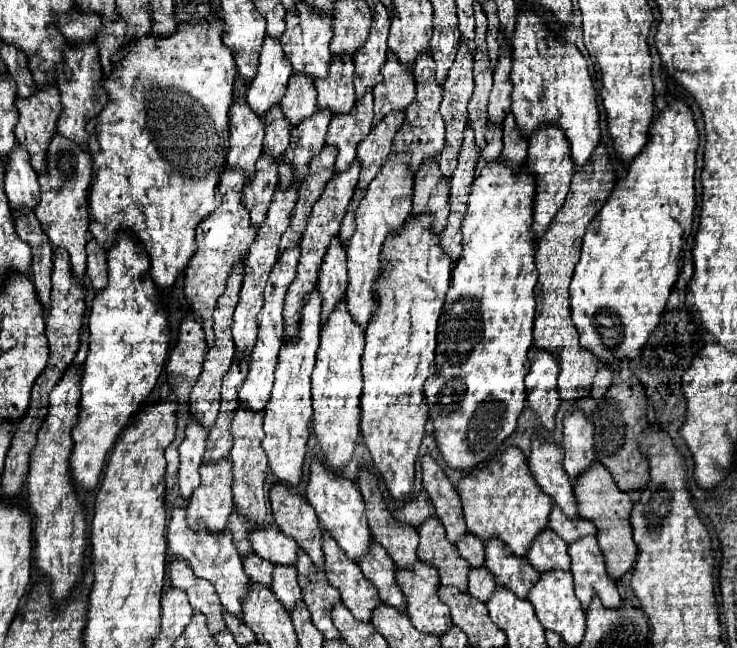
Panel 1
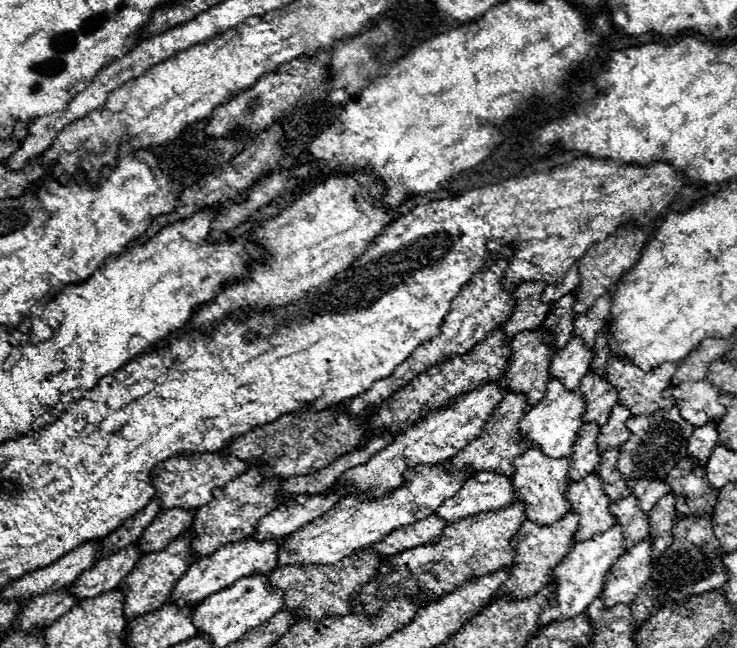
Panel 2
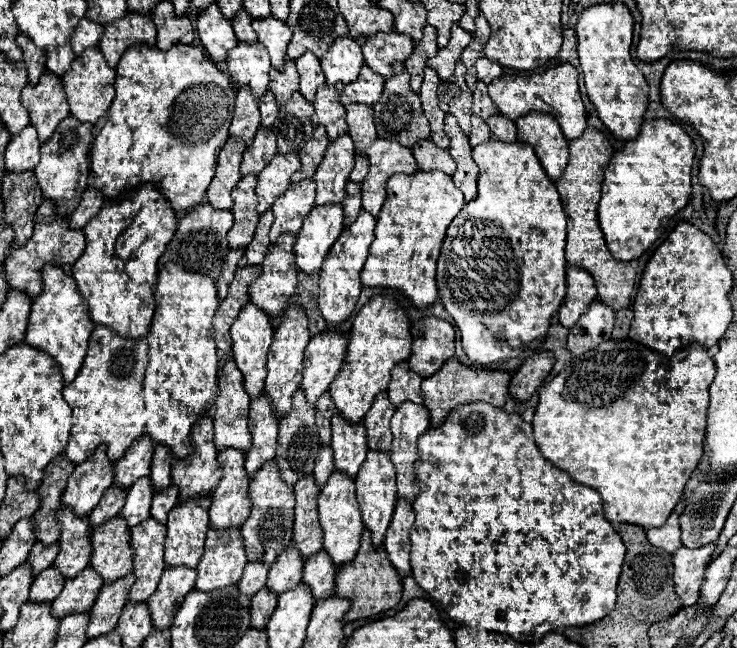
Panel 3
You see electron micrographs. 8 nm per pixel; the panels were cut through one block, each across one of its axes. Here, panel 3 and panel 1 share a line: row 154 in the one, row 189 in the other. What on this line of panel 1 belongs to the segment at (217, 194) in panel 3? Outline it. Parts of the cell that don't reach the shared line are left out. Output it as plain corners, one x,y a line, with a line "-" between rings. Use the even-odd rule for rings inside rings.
226,166
224,172
220,174
218,184
220,184
218,190
222,194
222,204
198,224
198,228
196,228
198,248
188,262
186,278
184,278
184,296
190,302
190,308
194,310
194,314
198,314
202,318
202,326
204,326
208,346
214,344
212,312
216,308
218,298
222,296
222,292
226,288
228,274
230,274
232,266
236,264
236,260
240,256
248,254
248,250
250,250
250,246
254,244
254,238
256,238
256,230
250,224
248,210
240,202
242,188
246,184
246,176
242,174
242,170
230,170
230,166

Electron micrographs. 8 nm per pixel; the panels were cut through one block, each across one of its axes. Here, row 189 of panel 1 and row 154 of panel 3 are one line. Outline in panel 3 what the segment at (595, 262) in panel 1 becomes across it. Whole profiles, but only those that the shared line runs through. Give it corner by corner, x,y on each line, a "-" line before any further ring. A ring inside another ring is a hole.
656,118
642,124
640,136
618,150
604,172
598,220
614,260
630,262
648,250
668,220
680,212
692,192
692,138
676,124

